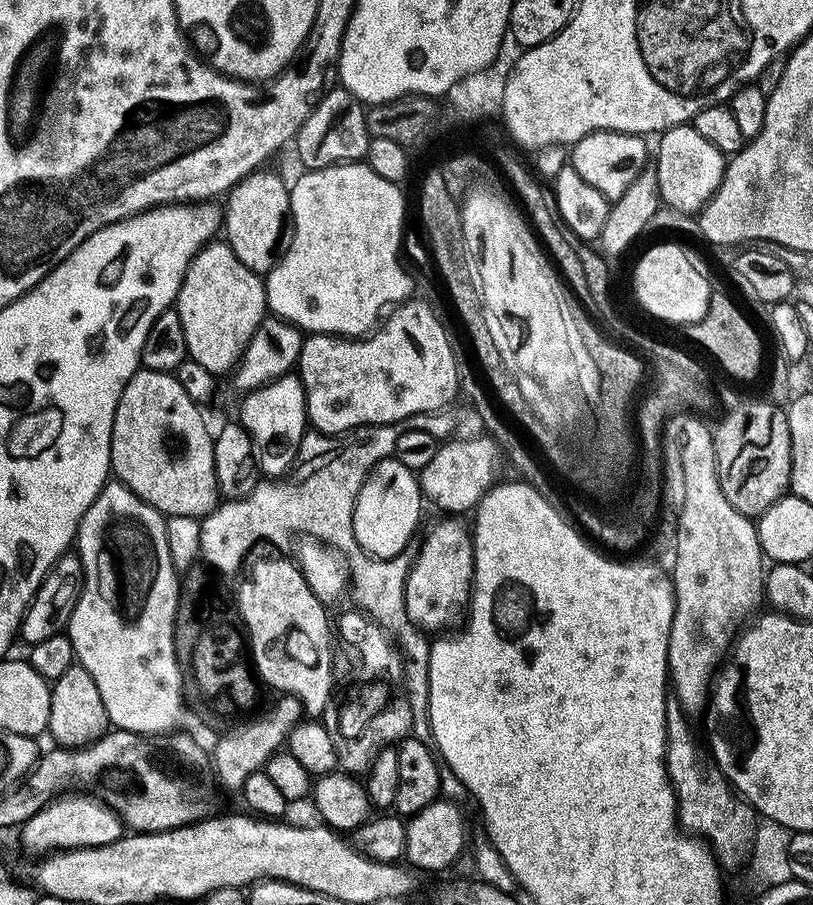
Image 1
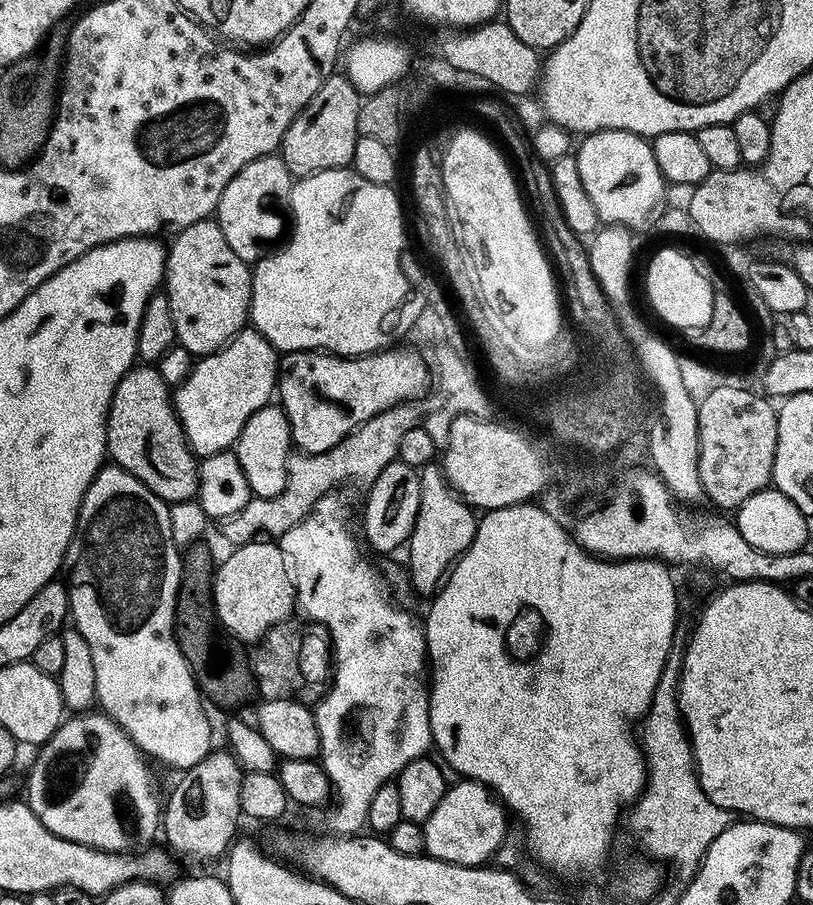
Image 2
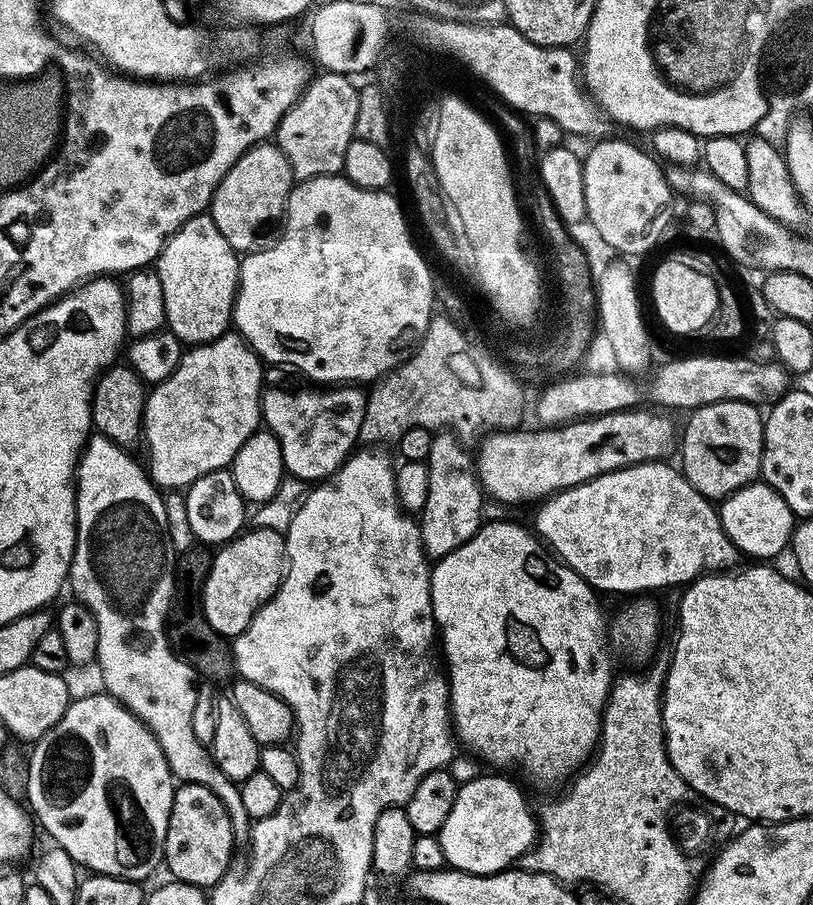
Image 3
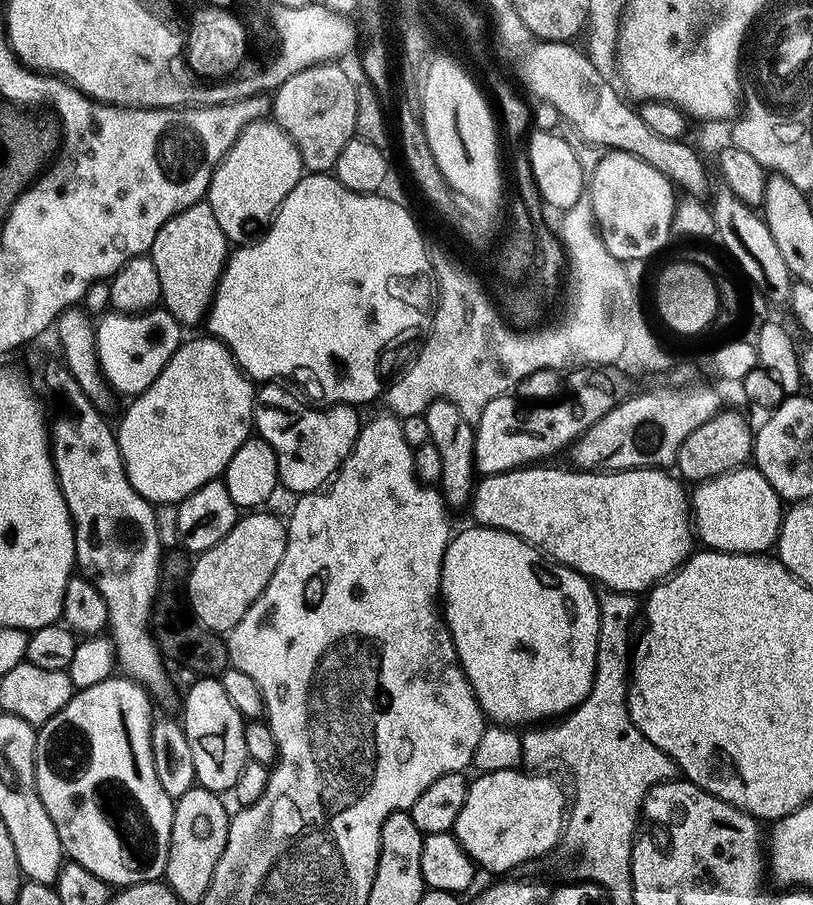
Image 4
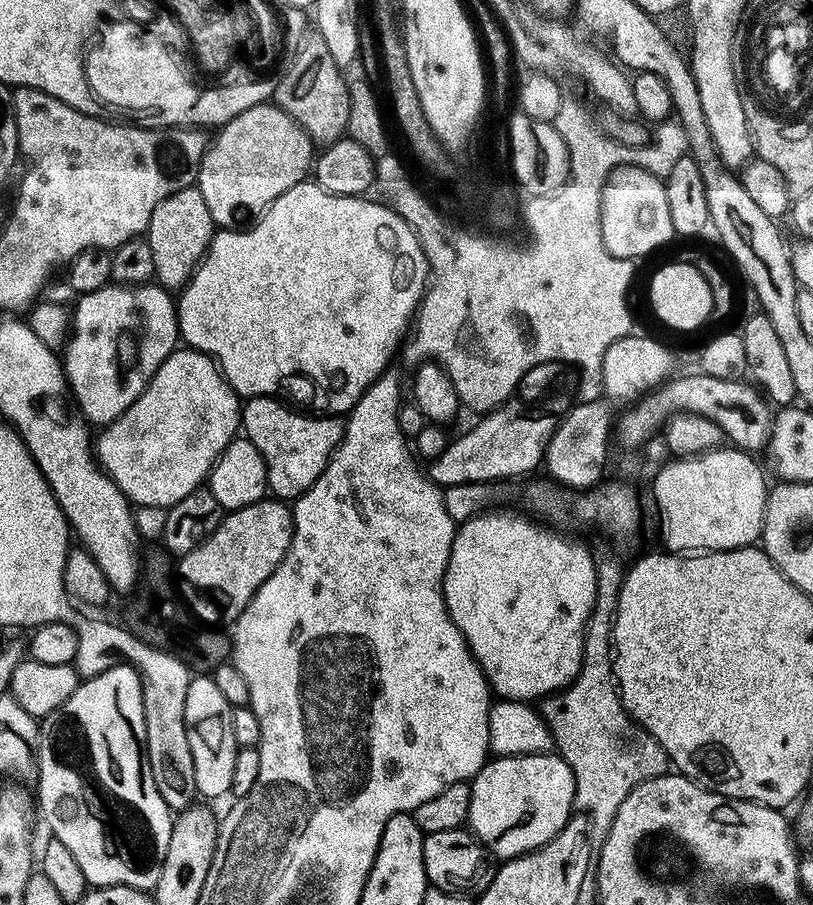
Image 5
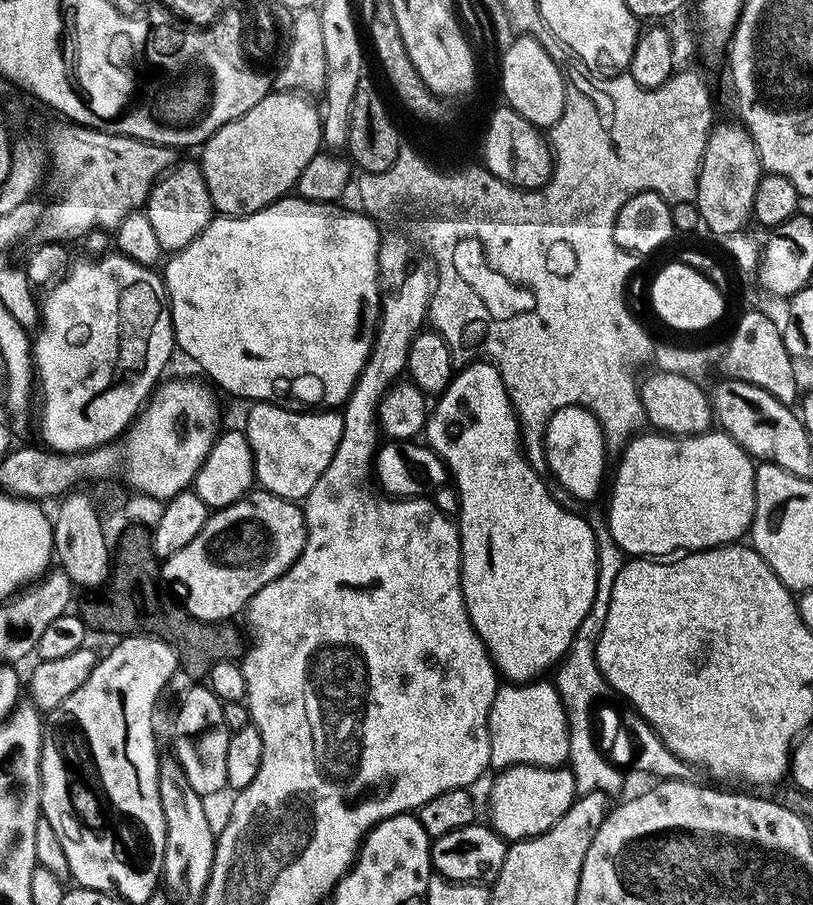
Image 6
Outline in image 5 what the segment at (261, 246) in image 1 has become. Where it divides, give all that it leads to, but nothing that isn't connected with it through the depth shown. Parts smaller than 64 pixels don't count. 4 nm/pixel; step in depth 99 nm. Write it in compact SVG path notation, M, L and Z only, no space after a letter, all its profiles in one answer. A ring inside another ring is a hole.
M272 102L263 103L238 114L228 124L223 125L211 137L208 149L200 163L200 172L196 175L196 184L202 198L206 198L206 210L210 210L213 225L220 230L243 230L256 223L266 209L286 190L301 183L309 175L314 164L314 143L284 112Z

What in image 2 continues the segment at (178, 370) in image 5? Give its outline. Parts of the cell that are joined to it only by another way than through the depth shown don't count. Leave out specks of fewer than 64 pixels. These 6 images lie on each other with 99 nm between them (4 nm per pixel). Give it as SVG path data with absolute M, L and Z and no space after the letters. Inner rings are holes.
M245 326L229 344L225 344L208 356L201 356L192 365L192 372L178 385L174 392L176 417L188 439L188 446L203 458L219 452L227 452L242 434L242 426L258 410L262 410L273 399L278 388L278 353L257 328Z

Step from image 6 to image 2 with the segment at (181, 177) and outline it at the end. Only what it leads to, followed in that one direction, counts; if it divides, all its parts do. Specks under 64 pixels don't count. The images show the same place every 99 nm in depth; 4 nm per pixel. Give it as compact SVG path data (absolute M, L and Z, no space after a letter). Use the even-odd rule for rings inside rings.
M215 219L199 220L175 233L176 241L166 252L166 295L179 347L191 352L193 357L208 356L223 348L249 323L252 311L252 268L238 258L226 242L220 225Z

